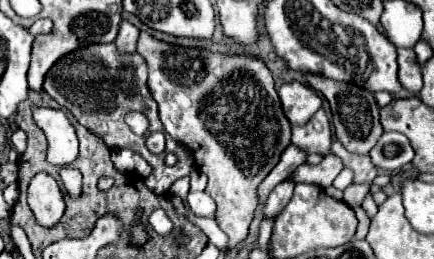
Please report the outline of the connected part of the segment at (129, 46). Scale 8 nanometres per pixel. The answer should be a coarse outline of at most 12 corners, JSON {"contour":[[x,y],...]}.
{"contour":[[123,20],[115,40],[119,52],[137,50],[137,30]]}

